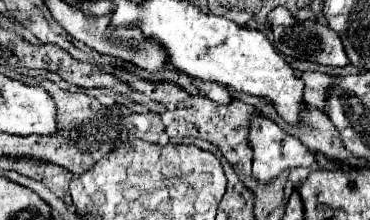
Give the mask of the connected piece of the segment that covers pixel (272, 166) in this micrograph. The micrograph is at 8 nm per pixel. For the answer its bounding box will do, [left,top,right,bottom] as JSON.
[248,114,314,182]

